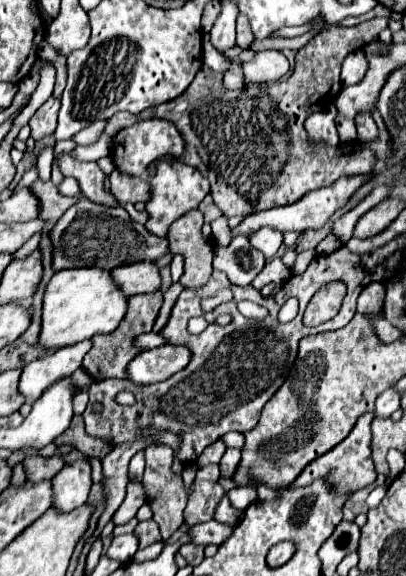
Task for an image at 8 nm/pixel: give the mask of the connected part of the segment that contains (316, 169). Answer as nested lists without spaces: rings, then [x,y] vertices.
[[[374,18],[352,28],[332,26],[328,30],[322,30],[304,48],[296,52],[296,66],[294,66],[292,76],[272,82],[272,84],[252,84],[254,88],[244,86],[240,90],[226,90],[222,84],[222,74],[216,74],[208,66],[202,66],[202,70],[194,78],[194,84],[190,84],[190,88],[182,96],[178,96],[178,100],[172,100],[170,104],[160,104],[158,108],[148,108],[146,112],[140,112],[136,116],[130,112],[118,112],[118,116],[110,118],[110,124],[106,126],[97,142],[102,140],[104,144],[108,144],[109,156],[113,138],[122,128],[128,128],[136,124],[138,120],[146,120],[146,118],[170,120],[172,124],[176,124],[176,128],[180,130],[184,138],[186,150],[184,150],[182,160],[194,166],[198,172],[208,172],[206,178],[210,180],[210,194],[214,198],[214,204],[222,210],[226,218],[248,216],[248,214],[262,212],[274,206],[288,206],[288,204],[298,202],[310,190],[318,190],[322,186],[334,184],[340,176],[366,174],[370,172],[374,164],[370,148],[362,146],[360,142],[346,144],[346,146],[342,144],[338,148],[330,148],[330,146],[326,148],[326,144],[312,146],[308,140],[308,132],[304,128],[304,120],[312,112],[318,110],[318,102],[326,102],[326,98],[330,98],[332,84],[336,84],[334,86],[336,90],[342,88],[340,68],[342,68],[344,58],[350,52],[366,46],[370,40],[378,38],[378,34],[388,24],[386,20],[388,18]]]

